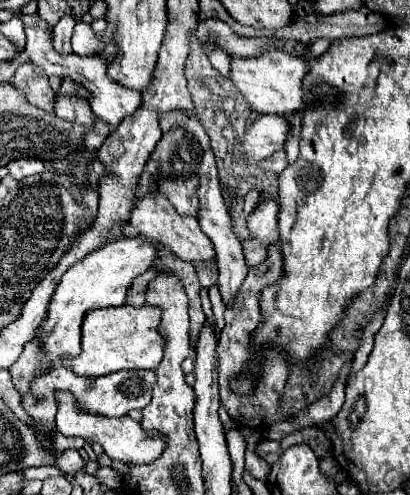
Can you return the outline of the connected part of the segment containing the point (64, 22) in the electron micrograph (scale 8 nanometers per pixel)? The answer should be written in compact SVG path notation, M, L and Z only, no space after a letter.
M64 14L64 18L60 18L60 22L54 26L54 46L60 54L70 54L70 38L74 32L74 24L76 24L76 16L74 14Z

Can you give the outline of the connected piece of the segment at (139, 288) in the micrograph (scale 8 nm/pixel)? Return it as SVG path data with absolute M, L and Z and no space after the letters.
M150 268L146 270L144 274L140 274L134 282L132 282L132 288L128 292L128 300L126 304L132 304L132 306L144 306L146 304L146 286L152 278L160 276L164 270L158 270L158 268Z

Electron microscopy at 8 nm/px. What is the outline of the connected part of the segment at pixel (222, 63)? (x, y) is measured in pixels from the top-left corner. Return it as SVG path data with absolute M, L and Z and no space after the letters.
M204 42L204 52L208 54L210 62L220 70L220 74L228 74L228 68L230 68L230 58L228 54L224 54L222 50L216 50L216 46L212 46L212 42Z

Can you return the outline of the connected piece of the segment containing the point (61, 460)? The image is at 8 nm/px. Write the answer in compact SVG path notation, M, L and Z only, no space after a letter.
M66 450L62 454L56 454L56 468L60 472L74 474L74 472L78 472L78 470L84 468L84 460L80 458L78 450Z

